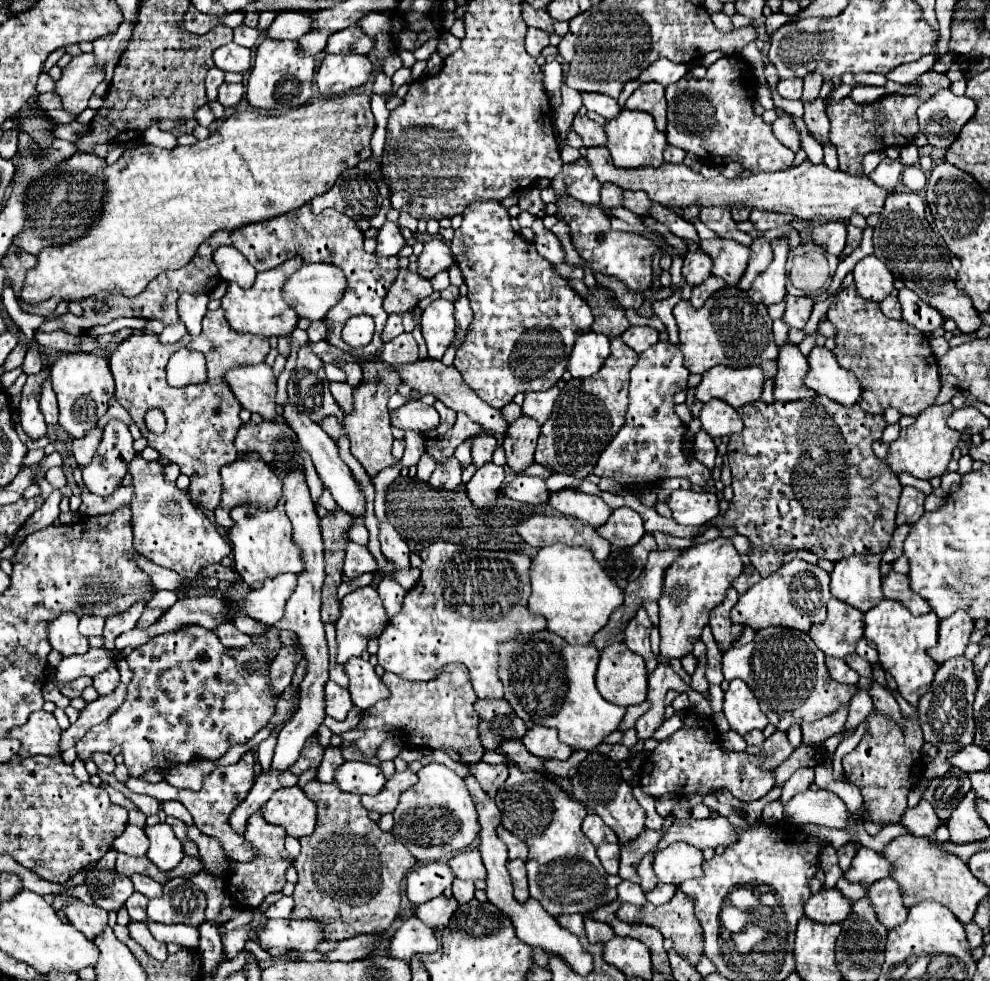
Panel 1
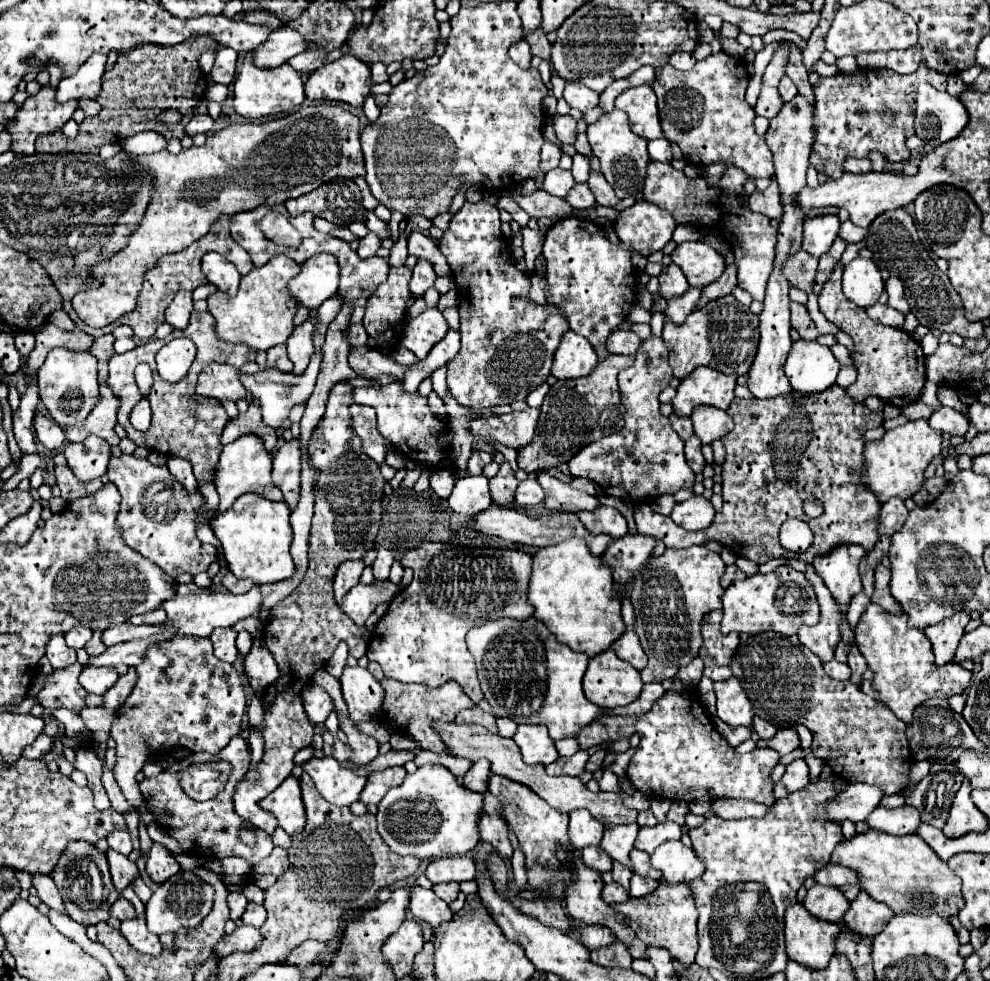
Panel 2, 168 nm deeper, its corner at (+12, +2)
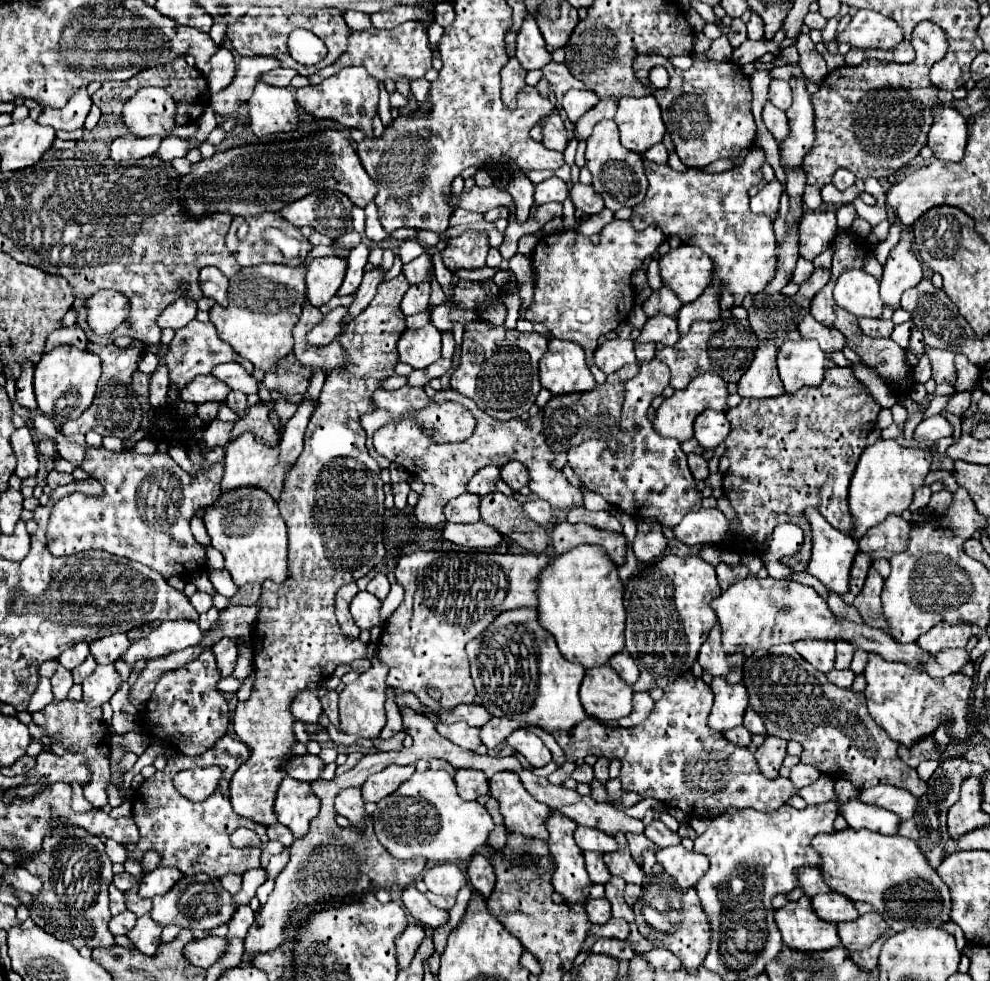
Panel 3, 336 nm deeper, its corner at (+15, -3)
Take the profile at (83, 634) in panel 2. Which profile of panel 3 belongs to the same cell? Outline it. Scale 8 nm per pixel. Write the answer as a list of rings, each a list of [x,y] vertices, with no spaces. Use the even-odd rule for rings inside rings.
[[[75,643],[75,645],[67,647],[67,649],[59,655],[59,663],[61,663],[65,669],[73,671],[77,665],[81,665],[81,663],[85,661],[87,655],[89,655],[89,645],[87,645],[87,643]]]

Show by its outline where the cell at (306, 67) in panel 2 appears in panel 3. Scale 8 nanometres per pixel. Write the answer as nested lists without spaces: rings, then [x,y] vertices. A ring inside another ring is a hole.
[[[279,67],[279,69],[273,69],[265,75],[261,75],[261,79],[269,85],[279,85],[279,87],[287,87],[291,83],[291,79],[297,75],[295,69],[285,69],[285,67]]]

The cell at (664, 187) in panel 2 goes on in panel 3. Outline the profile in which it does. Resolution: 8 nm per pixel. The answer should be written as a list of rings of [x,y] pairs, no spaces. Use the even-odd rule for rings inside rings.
[[[757,145],[737,169],[723,173],[701,173],[695,169],[675,171],[669,165],[655,165],[645,161],[645,175],[649,179],[645,199],[633,207],[633,227],[645,229],[657,223],[665,235],[677,235],[683,243],[703,249],[715,265],[713,281],[717,289],[727,283],[735,295],[735,305],[741,305],[745,295],[757,295],[765,289],[775,271],[775,233],[769,217],[753,215],[749,209],[749,189],[763,181],[761,165],[765,151]]]

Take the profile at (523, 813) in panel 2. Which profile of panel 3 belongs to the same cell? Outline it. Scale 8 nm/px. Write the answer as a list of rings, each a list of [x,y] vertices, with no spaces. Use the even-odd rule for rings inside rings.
[[[507,771],[497,773],[493,779],[489,779],[489,787],[491,795],[501,805],[501,815],[509,833],[519,833],[525,839],[547,841],[545,823],[551,815],[551,809],[527,793],[517,775]]]

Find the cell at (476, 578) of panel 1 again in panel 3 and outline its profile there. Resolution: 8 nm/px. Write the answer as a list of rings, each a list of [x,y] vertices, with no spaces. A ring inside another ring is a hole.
[[[413,551],[401,557],[395,567],[395,577],[405,589],[405,599],[383,625],[383,633],[377,643],[377,659],[389,667],[387,685],[413,691],[429,709],[453,709],[459,703],[473,703],[475,687],[469,675],[465,645],[481,635],[497,615],[519,607],[537,607],[537,575],[545,563],[549,563],[545,553],[501,555],[483,551]],[[429,689],[437,689],[441,693],[439,703],[429,695]]]

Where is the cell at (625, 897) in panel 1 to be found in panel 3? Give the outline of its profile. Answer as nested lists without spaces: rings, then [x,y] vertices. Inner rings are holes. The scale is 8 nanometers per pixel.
[[[607,897],[587,899],[585,909],[587,909],[591,923],[607,923],[611,919],[611,903],[607,901]]]

